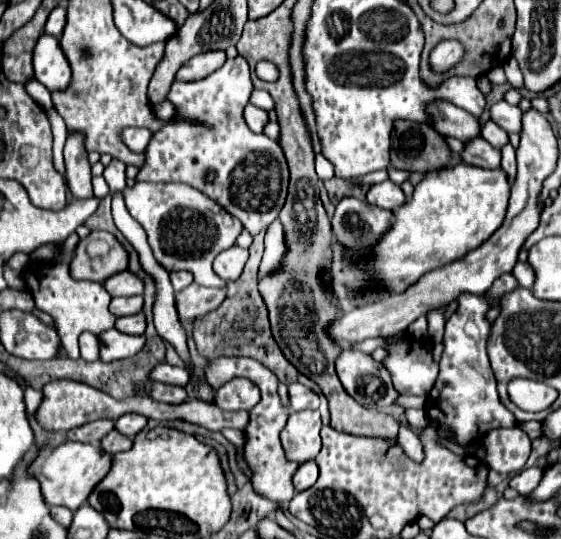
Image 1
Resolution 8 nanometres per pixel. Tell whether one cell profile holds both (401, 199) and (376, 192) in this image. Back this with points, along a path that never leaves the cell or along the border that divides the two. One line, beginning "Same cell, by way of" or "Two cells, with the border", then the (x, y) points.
Same cell, by way of (389, 194)

